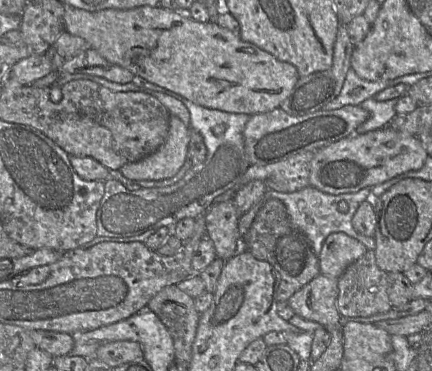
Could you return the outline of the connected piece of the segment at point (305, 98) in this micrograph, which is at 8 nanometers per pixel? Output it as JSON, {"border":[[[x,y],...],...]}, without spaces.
{"border":[[[340,24],[337,32],[331,68],[299,77],[291,94],[280,105],[280,109],[292,116],[303,116],[325,110],[325,107],[340,94],[346,74],[351,69],[351,55],[354,50],[345,25]]]}

